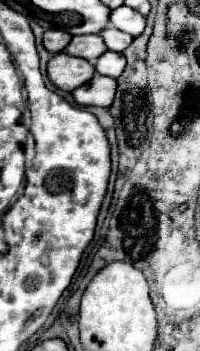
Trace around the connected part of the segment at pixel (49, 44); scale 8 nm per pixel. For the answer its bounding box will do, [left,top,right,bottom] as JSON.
[43,30,71,54]

